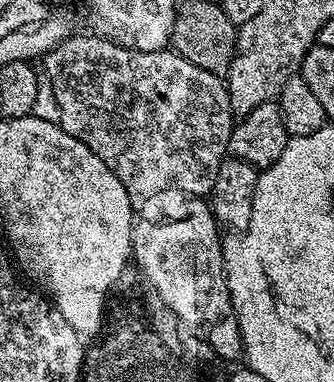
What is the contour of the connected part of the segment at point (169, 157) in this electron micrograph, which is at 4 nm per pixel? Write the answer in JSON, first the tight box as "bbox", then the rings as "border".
{"bbox":[42,33,234,210],"border":[[[73,33],[69,37],[63,38],[58,45],[49,50],[42,58],[42,63],[44,62],[43,73],[50,80],[52,91],[54,92],[54,100],[58,100],[59,126],[70,136],[74,136],[82,144],[86,144],[86,148],[90,148],[90,152],[94,152],[103,160],[103,163],[110,168],[114,176],[121,181],[134,210],[143,209],[144,203],[148,202],[154,195],[160,195],[166,191],[180,190],[183,194],[196,197],[209,195],[217,179],[218,169],[221,168],[221,164],[227,157],[229,140],[234,125],[234,115],[230,108],[229,92],[225,79],[221,75],[214,74],[208,69],[199,68],[196,64],[191,64],[191,62],[183,58],[182,64],[186,68],[180,68],[178,72],[170,72],[166,78],[162,78],[162,84],[156,84],[156,86],[124,86],[124,58],[128,58],[128,54],[124,54],[124,46],[113,42],[107,36],[95,38],[92,34],[75,34]]]}

